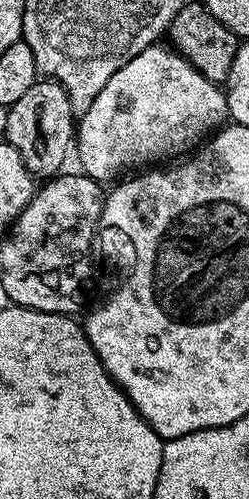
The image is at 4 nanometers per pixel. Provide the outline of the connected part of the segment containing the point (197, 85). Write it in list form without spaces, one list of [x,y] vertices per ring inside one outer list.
[[[155,43],[140,51],[136,59],[124,63],[124,67],[104,83],[104,91],[96,95],[92,107],[81,114],[76,125],[76,157],[78,153],[81,172],[86,176],[99,183],[113,182],[131,171],[154,167],[189,154],[195,146],[223,128],[227,117],[225,92],[215,82],[200,75],[200,71],[174,52],[169,44]]]

